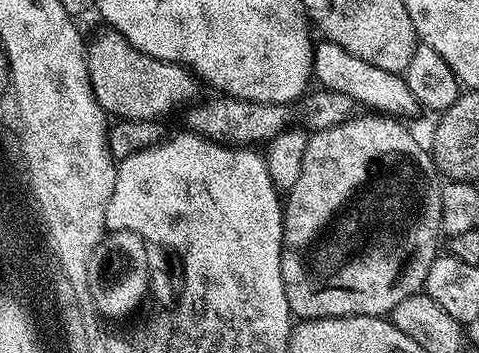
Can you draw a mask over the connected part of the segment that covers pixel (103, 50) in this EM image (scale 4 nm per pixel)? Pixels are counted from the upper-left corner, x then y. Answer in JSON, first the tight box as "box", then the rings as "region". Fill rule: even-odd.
{"box":[85,26,199,120],"region":[[[108,26],[102,29],[102,32],[94,34],[93,41],[88,41],[85,57],[95,98],[110,117],[123,120],[161,120],[168,112],[181,107],[184,109],[198,99],[199,81],[188,68],[159,58],[151,58],[147,53],[135,50],[135,46],[131,46],[131,42],[127,42],[127,38],[123,38],[123,34],[119,34],[115,29]]]}

